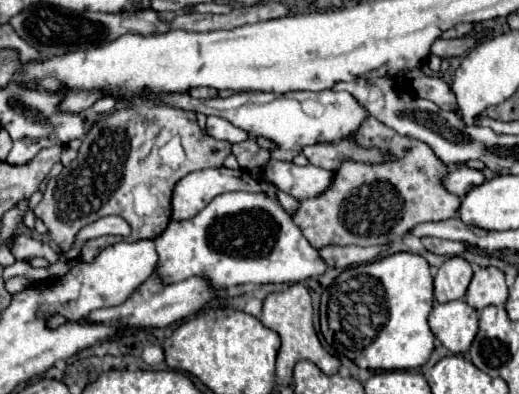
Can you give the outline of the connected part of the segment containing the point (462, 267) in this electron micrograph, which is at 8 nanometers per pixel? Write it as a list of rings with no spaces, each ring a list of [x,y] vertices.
[[[462,256],[448,258],[434,276],[434,298],[436,302],[454,302],[464,298],[466,288],[472,280],[472,268]]]

